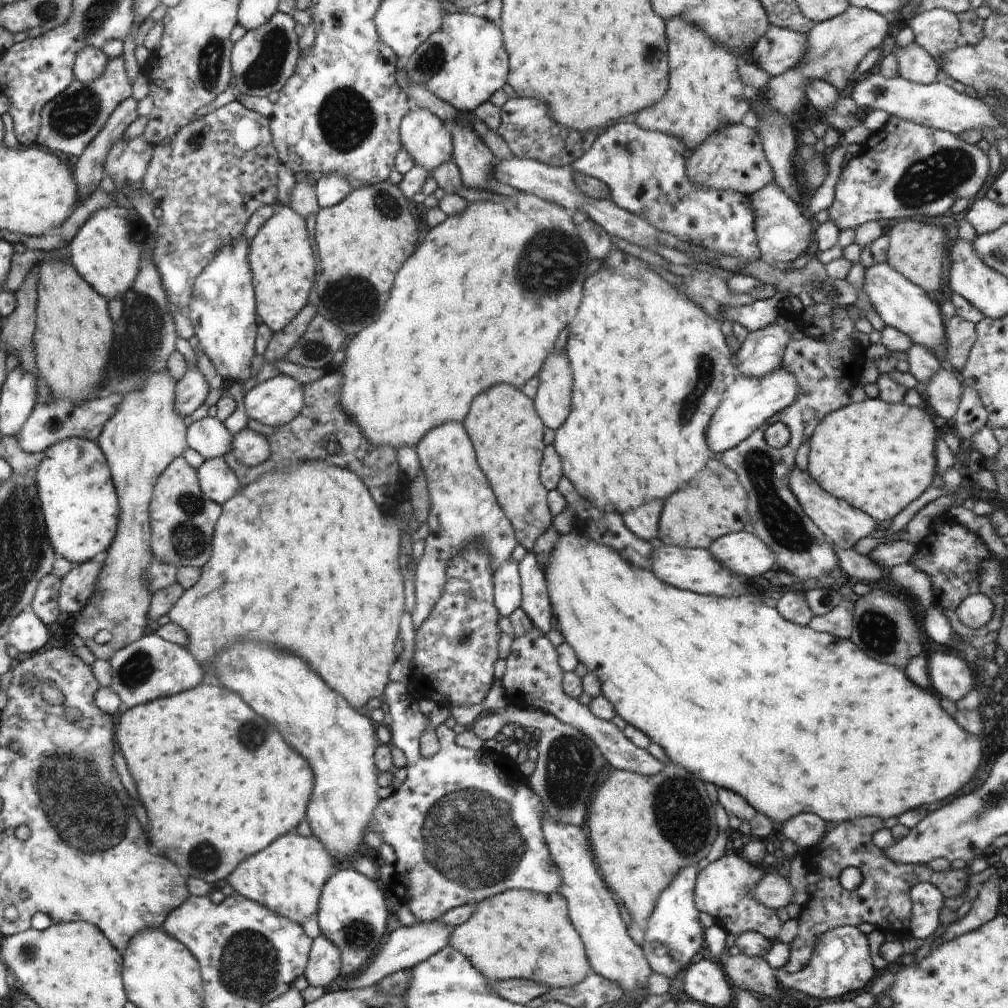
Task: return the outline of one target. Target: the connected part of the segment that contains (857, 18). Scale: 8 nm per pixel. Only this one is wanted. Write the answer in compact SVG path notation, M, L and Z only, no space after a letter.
M848 7L844 14L815 25L807 32L807 51L798 65L788 69L781 75L770 77L767 87L755 93L777 113L780 113L789 125L798 122L800 108L807 102L805 88L814 79L826 81L828 84L846 92L848 80L858 68L860 61L874 48L881 48L888 39L888 28L891 23L879 12L864 8Z

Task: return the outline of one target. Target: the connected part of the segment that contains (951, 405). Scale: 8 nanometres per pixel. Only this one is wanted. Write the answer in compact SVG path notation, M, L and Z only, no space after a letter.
M940 368L927 384L929 398L926 405L930 406L942 421L952 419L961 401L962 387L962 380L957 372Z

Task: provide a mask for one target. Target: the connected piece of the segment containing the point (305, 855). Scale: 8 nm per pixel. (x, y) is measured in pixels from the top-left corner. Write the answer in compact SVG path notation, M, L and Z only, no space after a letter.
M296 832L277 838L266 849L242 861L227 881L236 893L301 925L316 918L320 890L333 874L334 862L320 839L314 835L304 837Z

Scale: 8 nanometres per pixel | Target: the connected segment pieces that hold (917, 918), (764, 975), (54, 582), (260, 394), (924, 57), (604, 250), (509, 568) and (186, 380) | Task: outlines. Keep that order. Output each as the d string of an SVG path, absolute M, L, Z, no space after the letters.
M918 883L910 889L909 895L912 901L909 932L916 938L935 937L942 930L939 912L944 908L945 898L940 889L930 883Z
M734 951L724 959L726 977L734 988L748 992L760 992L773 999L776 1006L782 989L776 984L774 970L765 958L749 957L742 952Z
M52 573L47 574L31 602L31 607L47 626L57 621L60 616L58 588L61 588L62 582L62 578Z
M277 375L255 385L244 395L249 418L266 426L279 427L294 421L306 405L303 384L288 375Z
M916 42L896 49L895 57L899 75L907 81L927 85L933 83L940 72L935 58Z
M576 211L572 214L573 223L586 250L588 251L590 260L606 260L607 256L612 252L612 244L610 235L600 226L596 224L589 216L582 211Z
M511 558L493 574L494 604L502 617L509 617L521 606L523 596L517 564L518 562Z
M187 365L187 371L178 381L175 394L175 406L178 414L190 416L197 408L204 404L204 400L210 388L204 376L197 367Z

